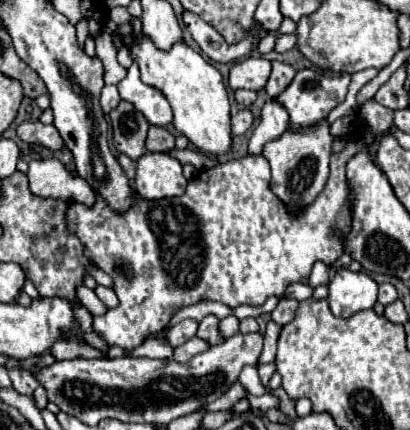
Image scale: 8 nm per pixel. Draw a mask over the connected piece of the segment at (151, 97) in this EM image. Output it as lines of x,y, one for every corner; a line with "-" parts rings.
133,63
127,69
127,77
119,81
117,87
119,87
121,99
133,103
135,109
141,111
151,125
161,125
161,127
169,125
173,121
173,111
167,97
159,89
145,85
137,73
139,73
139,67
135,67

